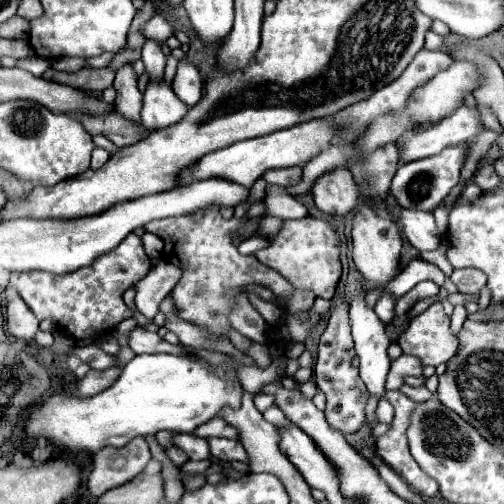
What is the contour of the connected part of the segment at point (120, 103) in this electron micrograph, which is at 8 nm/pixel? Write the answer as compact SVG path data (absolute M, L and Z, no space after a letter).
M122 64L118 68L114 88L116 88L116 108L120 108L118 114L126 116L128 120L136 120L140 124L142 92L138 90L136 72L134 72L132 64Z

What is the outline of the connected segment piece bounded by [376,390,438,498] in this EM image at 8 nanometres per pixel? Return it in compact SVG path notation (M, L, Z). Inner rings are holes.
M400 390L386 392L384 398L394 406L394 420L392 420L392 424L390 424L390 430L388 430L386 434L382 434L382 436L376 440L376 454L378 454L378 456L382 458L382 462L386 462L400 478L404 478L404 482L406 482L416 494L420 494L422 498L432 498L432 496L438 492L438 484L436 484L428 474L424 474L422 468L416 464L416 460L414 460L412 454L410 454L408 440L406 440L406 430L408 430L408 426L410 426L410 414L414 412L416 404L414 404L408 396L404 396Z

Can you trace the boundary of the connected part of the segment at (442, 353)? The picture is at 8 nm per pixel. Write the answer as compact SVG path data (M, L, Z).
M432 304L416 316L398 338L398 344L404 354L416 356L422 366L448 362L458 350L458 342L450 334L450 316L444 314L442 304Z

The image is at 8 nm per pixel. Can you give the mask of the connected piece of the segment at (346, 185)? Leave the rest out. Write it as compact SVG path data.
M332 168L326 174L318 176L318 180L314 180L312 196L322 212L342 216L346 212L352 212L360 194L352 180L352 174L346 168Z

